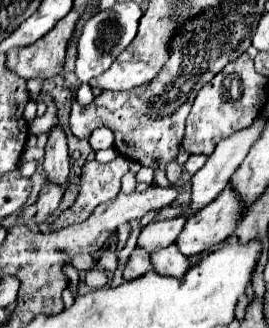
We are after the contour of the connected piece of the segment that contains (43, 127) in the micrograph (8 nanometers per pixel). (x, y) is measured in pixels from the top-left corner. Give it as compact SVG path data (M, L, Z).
M38 97L38 101L46 101L48 111L46 111L42 117L36 117L36 119L30 123L30 131L32 131L34 135L38 135L38 133L48 133L48 131L58 123L58 119L56 119L56 109L54 109L54 105L52 105L52 99L50 99L50 97Z

